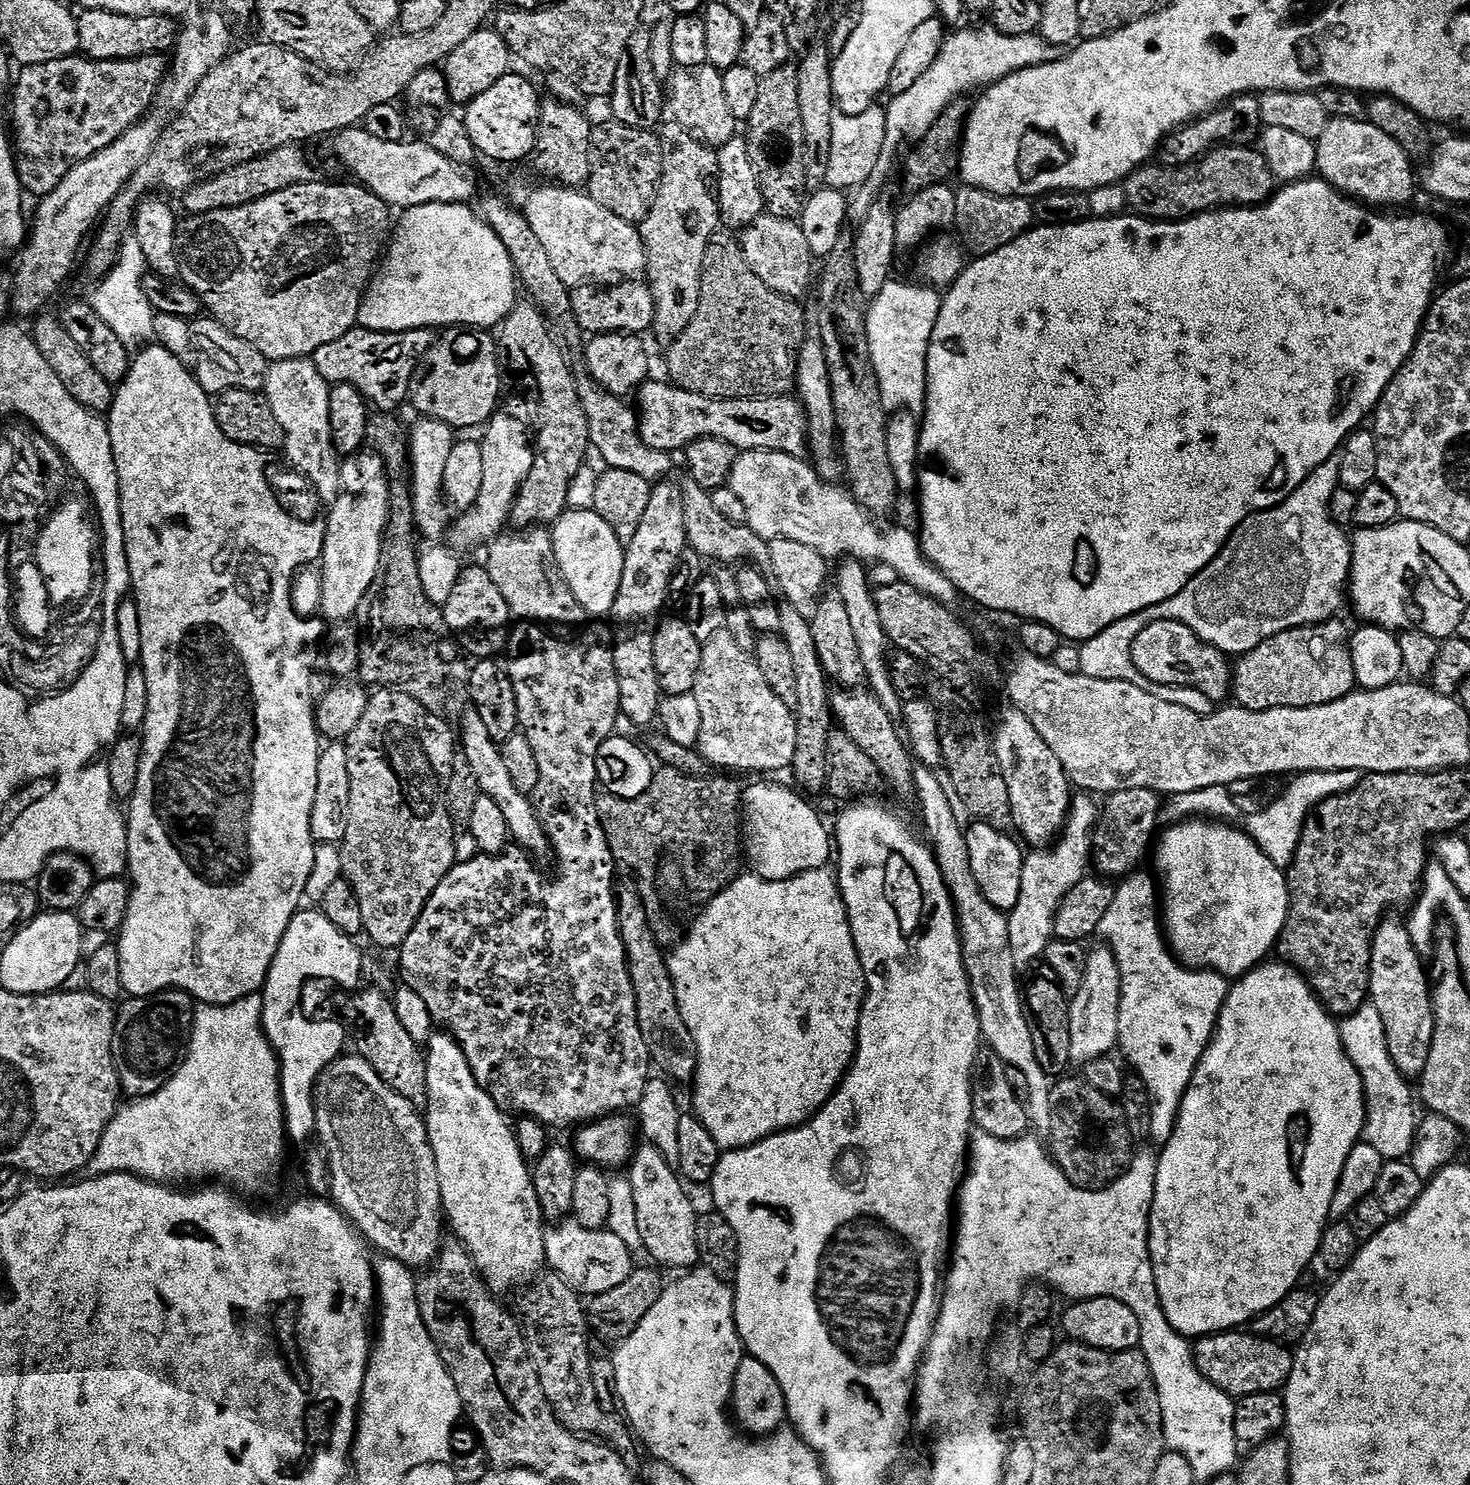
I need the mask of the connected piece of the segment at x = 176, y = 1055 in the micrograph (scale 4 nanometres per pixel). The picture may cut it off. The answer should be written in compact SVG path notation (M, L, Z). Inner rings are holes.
M175 990L160 992L156 996L128 998L119 1005L112 1053L116 1055L116 1073L125 1097L149 1096L166 1086L192 1038L193 1015L192 997L187 992Z

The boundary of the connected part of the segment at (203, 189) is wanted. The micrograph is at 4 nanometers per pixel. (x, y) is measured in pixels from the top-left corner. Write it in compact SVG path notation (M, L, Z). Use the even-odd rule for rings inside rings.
M293 142L276 150L270 150L250 162L242 162L225 172L219 172L200 184L195 184L189 192L183 193L185 213L197 216L203 212L213 212L219 208L237 208L255 200L266 198L278 190L286 190L295 184L306 184L313 179L312 164L299 143Z

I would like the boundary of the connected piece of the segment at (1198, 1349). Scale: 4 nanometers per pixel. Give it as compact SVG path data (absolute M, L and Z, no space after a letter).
M1248 1330L1199 1337L1194 1344L1194 1355L1201 1374L1233 1398L1283 1389L1290 1378L1293 1358L1293 1353L1281 1341L1257 1336Z

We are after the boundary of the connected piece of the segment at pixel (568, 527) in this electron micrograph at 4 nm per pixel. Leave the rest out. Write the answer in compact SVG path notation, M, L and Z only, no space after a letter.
M565 510L556 523L551 525L552 556L560 568L566 586L578 598L585 613L592 618L604 618L611 613L618 598L618 586L622 586L625 545L606 526L606 522L595 510L572 512Z

